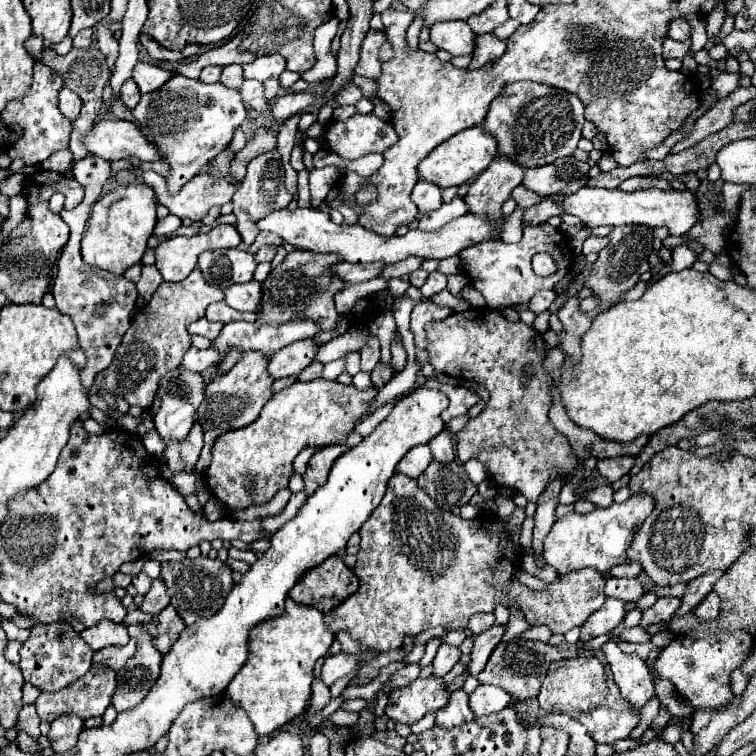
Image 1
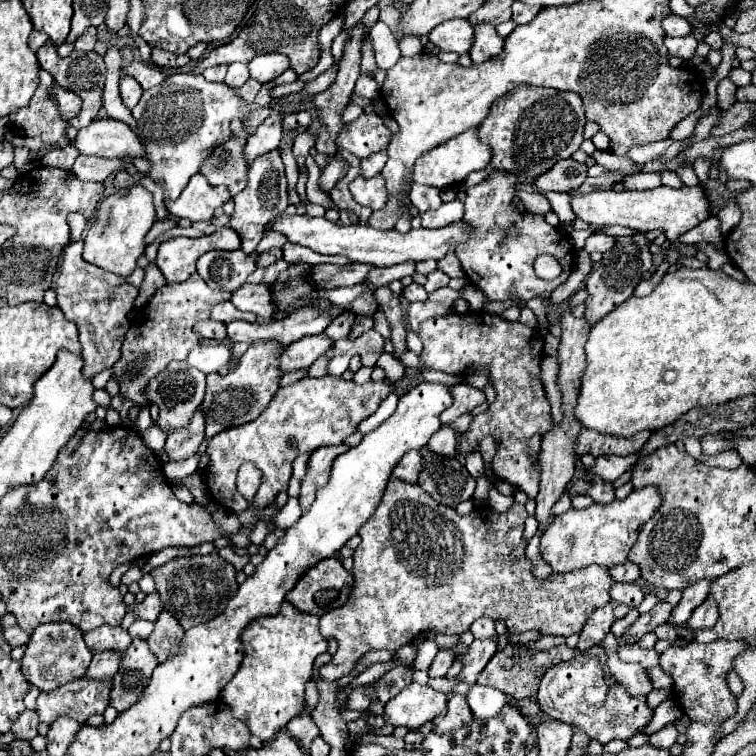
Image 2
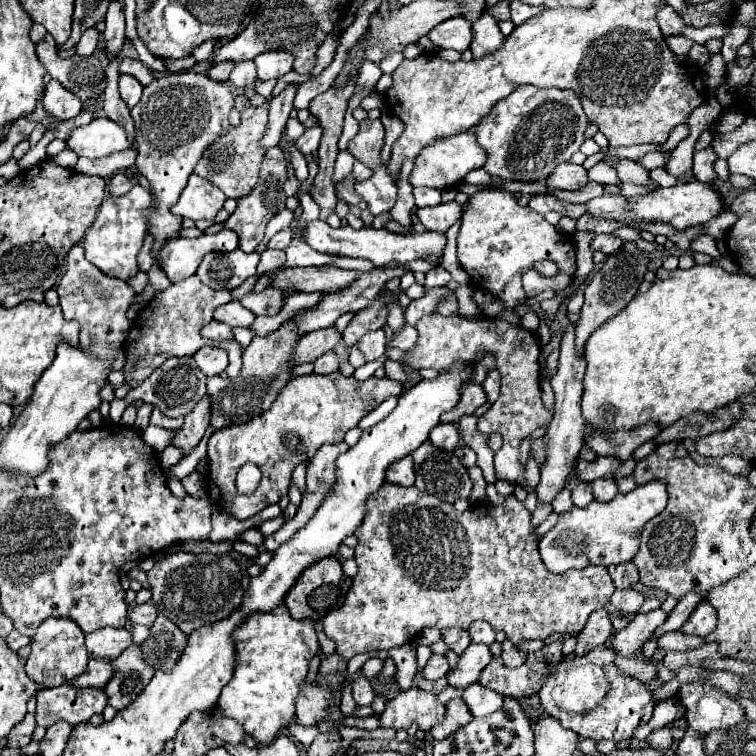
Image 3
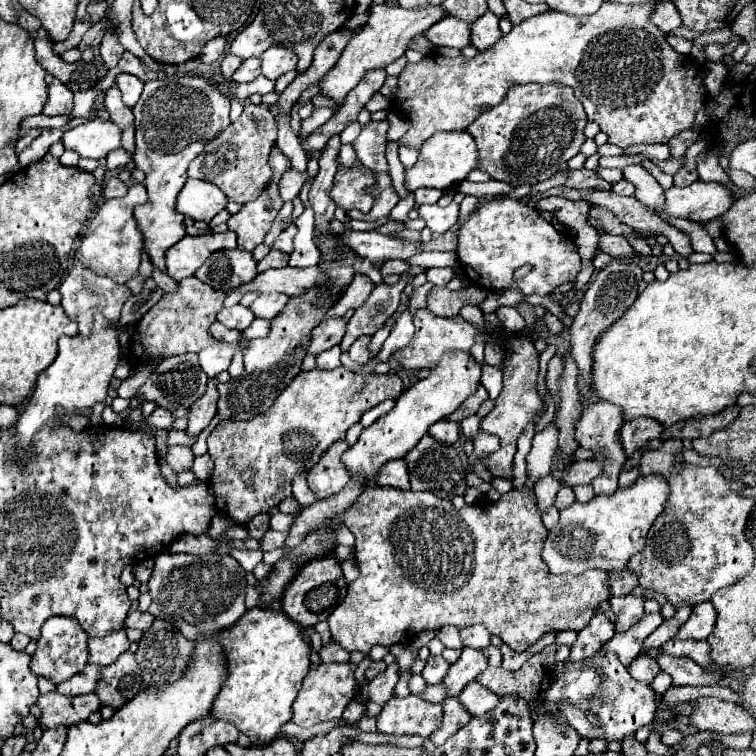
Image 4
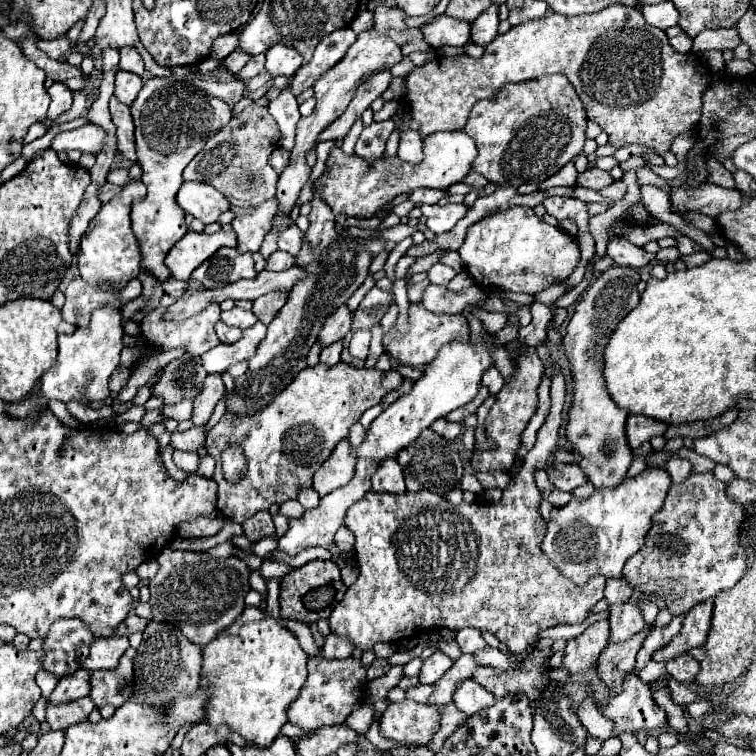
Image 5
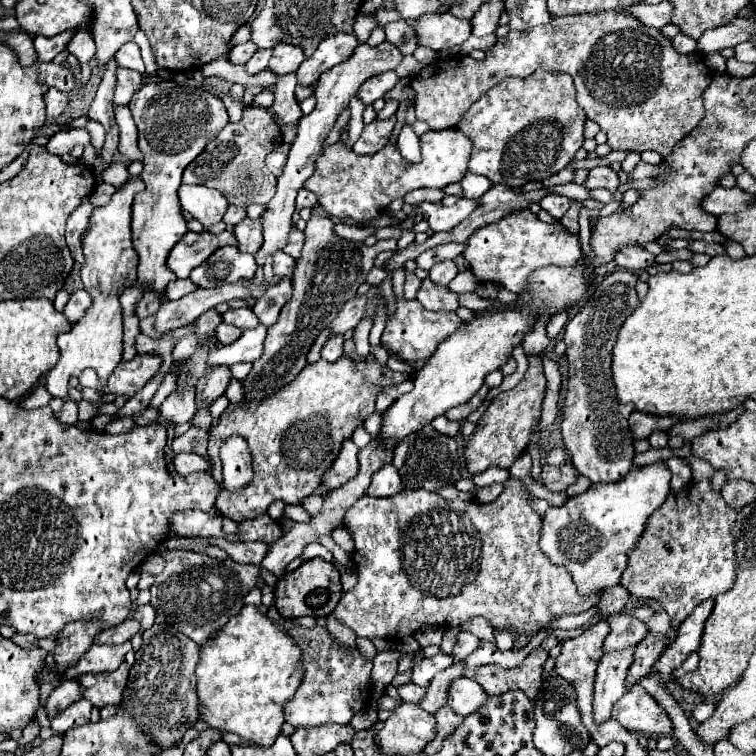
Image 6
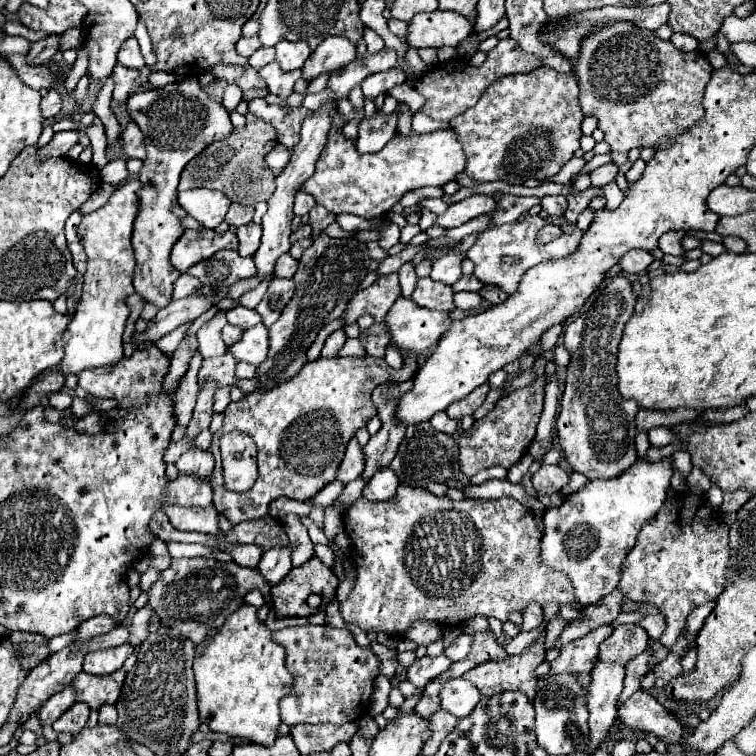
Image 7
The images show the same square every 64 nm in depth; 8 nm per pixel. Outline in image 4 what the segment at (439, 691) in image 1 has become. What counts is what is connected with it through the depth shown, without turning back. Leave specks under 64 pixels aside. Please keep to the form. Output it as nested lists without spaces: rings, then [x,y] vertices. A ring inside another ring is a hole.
[[[408,694],[406,698],[392,696],[378,716],[378,730],[386,734],[420,734],[428,738],[442,724],[442,706],[426,702],[420,694]]]

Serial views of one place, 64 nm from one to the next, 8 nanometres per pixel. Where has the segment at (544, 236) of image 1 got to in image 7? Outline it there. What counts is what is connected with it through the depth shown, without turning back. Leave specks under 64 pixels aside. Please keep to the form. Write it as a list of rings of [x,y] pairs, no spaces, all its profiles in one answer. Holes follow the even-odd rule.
[[[526,214],[524,220],[516,220],[510,224],[500,224],[494,228],[484,230],[476,244],[466,252],[466,258],[470,258],[474,262],[474,276],[482,282],[482,284],[494,284],[500,286],[504,292],[514,294],[518,290],[518,282],[522,280],[522,274],[528,268],[534,268],[536,264],[542,264],[546,260],[558,260],[558,258],[568,258],[578,250],[578,244],[582,240],[582,232],[576,226],[570,226],[564,218],[548,218],[542,220],[540,216],[532,216]],[[546,224],[556,224],[562,228],[562,236],[548,242],[548,244],[538,244],[538,234]],[[504,256],[514,258],[512,264],[504,262]]]

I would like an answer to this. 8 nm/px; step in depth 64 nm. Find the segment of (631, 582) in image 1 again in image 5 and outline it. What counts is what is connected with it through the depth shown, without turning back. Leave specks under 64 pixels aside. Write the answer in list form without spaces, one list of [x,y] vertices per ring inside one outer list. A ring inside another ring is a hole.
[[[622,602],[610,606],[610,640],[626,640],[630,634],[636,634],[636,630],[642,630],[644,618],[642,610],[634,602]]]

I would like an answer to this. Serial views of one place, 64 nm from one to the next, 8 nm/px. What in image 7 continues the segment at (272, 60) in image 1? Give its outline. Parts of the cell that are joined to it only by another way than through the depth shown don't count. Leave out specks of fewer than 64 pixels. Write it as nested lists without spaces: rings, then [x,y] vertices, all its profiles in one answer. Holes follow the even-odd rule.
[[[278,42],[276,44],[276,62],[284,72],[302,68],[304,60],[310,56],[310,48],[306,42]]]

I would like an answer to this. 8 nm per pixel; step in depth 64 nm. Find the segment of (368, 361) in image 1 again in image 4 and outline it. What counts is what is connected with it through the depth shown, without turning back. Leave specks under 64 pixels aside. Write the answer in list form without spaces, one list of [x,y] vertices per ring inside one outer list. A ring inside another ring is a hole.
[[[384,324],[382,329],[380,328],[380,330],[370,336],[370,342],[368,342],[368,352],[370,352],[370,354],[378,354],[389,334],[390,330],[387,325]]]

